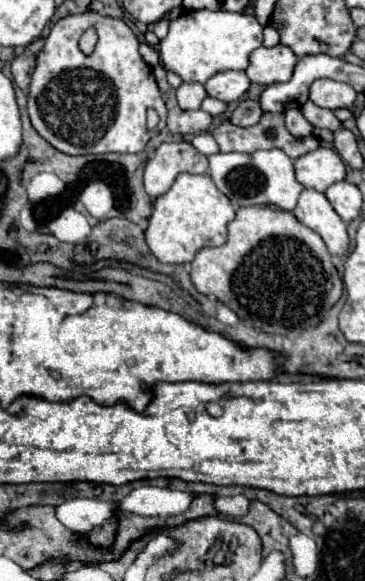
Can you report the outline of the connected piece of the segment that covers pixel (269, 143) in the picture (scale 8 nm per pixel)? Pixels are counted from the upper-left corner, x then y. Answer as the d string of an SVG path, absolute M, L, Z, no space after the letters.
M263 113L261 121L247 129L239 129L239 127L233 127L229 121L223 121L213 131L213 137L219 143L221 153L229 153L229 151L253 153L259 149L277 147L285 151L291 159L297 159L319 147L319 139L315 137L307 137L307 139L293 137L283 125L281 113Z

